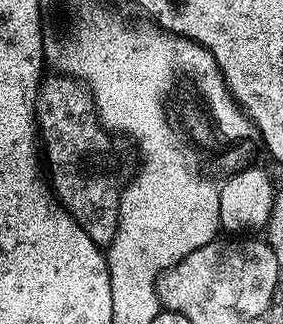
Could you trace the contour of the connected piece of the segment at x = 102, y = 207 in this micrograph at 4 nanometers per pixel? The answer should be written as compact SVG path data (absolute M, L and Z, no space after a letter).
M69 75L43 76L34 104L36 133L44 154L44 169L59 205L99 247L114 242L120 219L120 199L127 184L122 157L114 150L111 130L98 117L94 95L86 82Z

